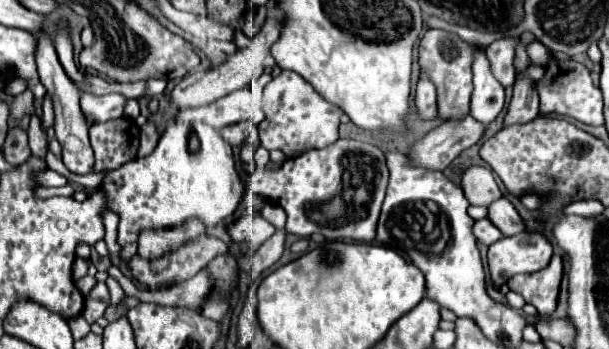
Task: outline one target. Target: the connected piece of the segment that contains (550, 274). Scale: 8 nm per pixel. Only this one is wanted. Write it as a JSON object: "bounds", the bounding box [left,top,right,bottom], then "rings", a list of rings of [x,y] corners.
{"bounds":[507,255,563,315],"rings":[[[553,255],[551,263],[529,275],[515,275],[507,281],[509,289],[519,293],[525,303],[533,305],[539,315],[551,315],[557,307],[559,283],[563,275],[563,259],[561,255]]]}

